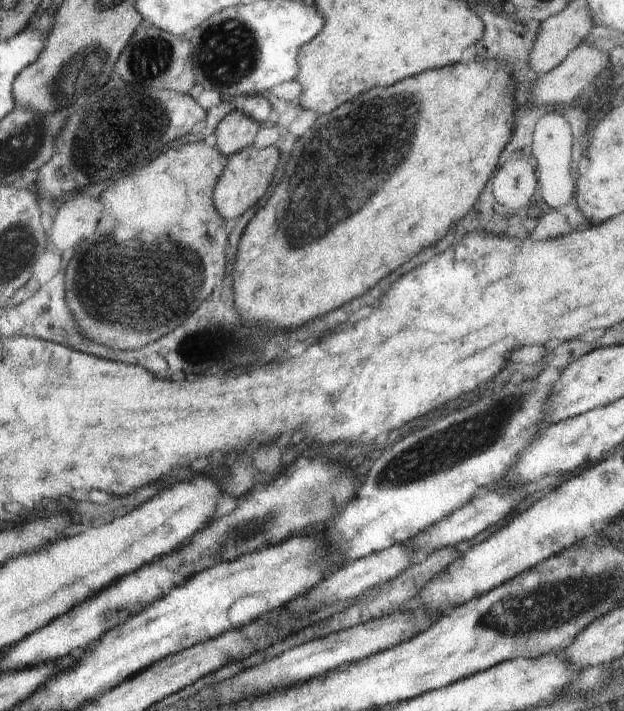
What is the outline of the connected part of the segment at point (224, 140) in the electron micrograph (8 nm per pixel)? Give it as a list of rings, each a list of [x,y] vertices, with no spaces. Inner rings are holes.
[[[235,109],[226,118],[220,120],[216,128],[218,152],[228,158],[252,146],[261,127],[252,118],[244,116],[240,110]]]

